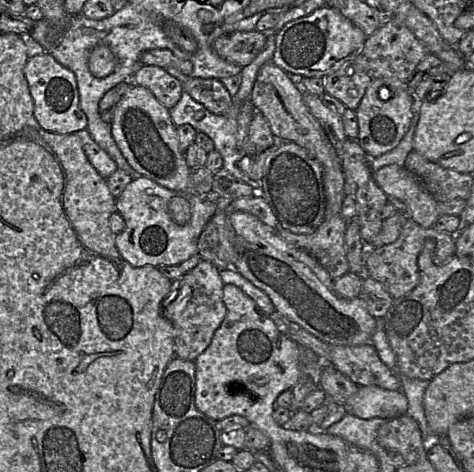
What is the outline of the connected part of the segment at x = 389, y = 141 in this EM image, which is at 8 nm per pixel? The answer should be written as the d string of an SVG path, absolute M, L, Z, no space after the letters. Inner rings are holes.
M372 78L356 111L359 132L356 140L370 158L378 157L394 149L408 131L412 118L412 89L398 78ZM387 86L392 95L388 100L379 96L379 88Z

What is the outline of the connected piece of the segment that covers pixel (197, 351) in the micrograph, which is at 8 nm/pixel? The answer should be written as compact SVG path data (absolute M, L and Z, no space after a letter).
M203 259L184 276L171 281L171 291L162 302L162 314L175 330L175 357L195 361L210 345L215 331L226 316L226 307L222 299L224 283L220 277L220 270Z

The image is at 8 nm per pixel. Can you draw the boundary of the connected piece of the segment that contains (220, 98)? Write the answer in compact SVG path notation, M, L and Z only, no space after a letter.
M190 77L182 83L182 89L207 110L217 115L226 114L233 105L233 97L216 78Z

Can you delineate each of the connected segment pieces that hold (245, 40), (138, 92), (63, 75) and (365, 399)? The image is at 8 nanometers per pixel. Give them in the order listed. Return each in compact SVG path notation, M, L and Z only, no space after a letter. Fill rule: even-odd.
M236 31L217 38L213 48L220 57L243 67L255 59L266 40L266 33L261 31Z
M132 83L115 106L111 134L122 155L135 172L171 190L193 191L189 175L190 167L186 163L185 152L179 148L177 127L171 120L169 109L161 104L150 90Z
M45 51L28 59L24 67L24 76L34 103L34 118L41 128L58 134L86 129L87 117L79 106L76 77L71 70Z
M359 386L344 406L347 412L361 419L391 419L406 414L408 400L402 390Z

